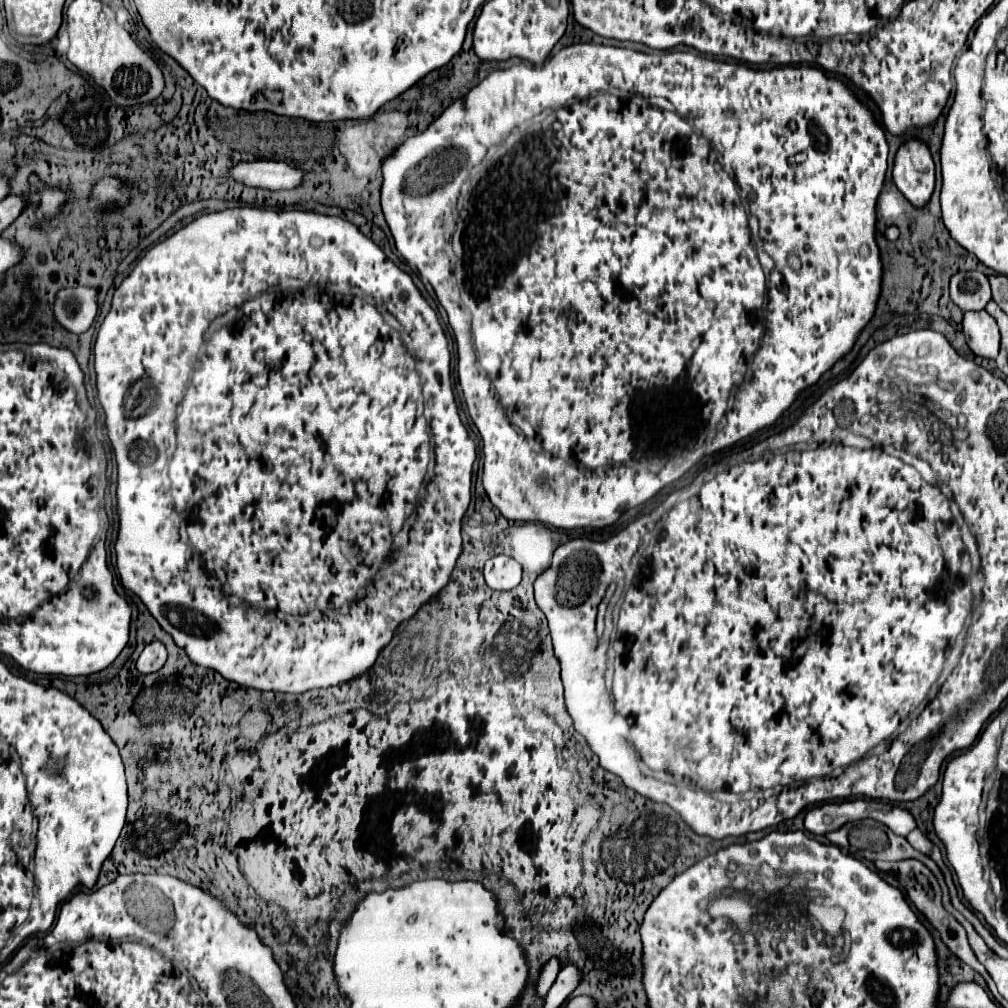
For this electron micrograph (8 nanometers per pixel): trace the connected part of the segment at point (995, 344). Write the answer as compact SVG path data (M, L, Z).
M966 312L964 314L964 334L970 350L976 356L994 360L1000 348L1000 332L996 320L986 312Z

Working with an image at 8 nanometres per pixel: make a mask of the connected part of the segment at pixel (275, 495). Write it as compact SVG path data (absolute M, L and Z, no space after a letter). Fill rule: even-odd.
M242 206L242 208L227 208L222 210L222 212L214 212L214 214L204 214L204 216L198 216L196 220L192 220L188 226L180 228L178 232L174 232L172 236L168 236L166 240L162 240L160 244L156 244L152 250L148 250L148 254L136 264L136 268L130 272L130 276L118 286L118 290L114 292L114 298L112 298L112 308L108 312L108 316L104 318L104 324L100 326L100 332L98 332L98 338L96 338L96 382L98 382L98 398L100 398L100 404L106 412L106 426L108 426L108 436L110 436L110 442L112 442L112 448L114 448L114 456L116 456L116 462L118 462L118 512L120 512L120 532L118 532L118 540L116 540L116 564L118 564L118 572L120 572L120 580L122 584L132 590L134 594L138 594L142 598L142 602L146 604L146 608L150 610L150 614L158 620L158 624L174 638L174 642L186 650L188 658L192 662L196 662L198 666L204 666L204 668L212 668L216 672L220 672L226 680L232 680L232 682L238 682L240 686L246 686L246 688L258 688L258 690L274 690L274 692L292 692L292 694L302 694L306 690L312 690L312 688L328 688L328 686L336 686L340 682L348 682L356 676L360 676L362 672L366 672L368 668L372 668L372 664L376 662L378 658L378 652L392 640L392 634L396 630L396 626L408 618L412 618L416 614L416 610L426 604L432 596L436 596L444 584L448 584L450 580L450 574L454 570L454 564L462 552L462 538L460 538L460 520L464 516L464 512L468 510L468 504L470 504L470 476L472 476L472 464L477 457L476 446L474 441L470 438L466 427L463 425L459 409L456 405L451 375L450 375L450 350L448 348L448 341L446 340L445 333L442 332L440 324L438 324L438 318L436 318L435 310L422 298L422 294L418 292L418 288L414 286L414 282L411 276L402 270L398 270L388 258L386 254L370 240L366 238L354 224L342 220L338 216L328 216L324 214L316 214L314 211L304 211L304 210L281 210L276 211L274 209L258 208L253 206ZM286 278L292 278L294 284L292 288L282 288L284 280ZM228 308L242 308L238 312L238 318L234 320L234 324L228 324L228 326L220 327L218 332L210 332L210 324L222 316L222 314L228 314ZM420 374L422 380L426 382L423 383L423 395L425 402L430 408L430 422L426 424L426 418L424 418L424 404L422 404L422 384L420 384ZM430 438L434 440L434 458L436 458L436 464L434 464L434 474L430 478L430 482L426 485L425 493L420 498L420 504L418 504L418 490L424 482L424 476L426 476L426 468L428 468L428 462L430 462ZM416 510L416 520L410 528L410 538L408 538L408 544L400 550L396 550L390 558L390 562L384 566L384 560L390 552L390 538L394 532L398 532L404 524L404 520ZM372 578L372 600L358 600L360 598L360 588L364 588Z

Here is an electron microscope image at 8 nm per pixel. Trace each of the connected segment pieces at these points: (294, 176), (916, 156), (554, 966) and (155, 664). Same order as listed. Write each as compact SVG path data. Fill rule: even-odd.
M256 160L256 162L242 162L230 170L230 174L254 188L268 188L268 190L284 190L294 188L302 182L302 170L292 168L284 162L270 162L270 160Z
M910 138L898 148L892 178L916 208L926 206L934 192L934 160L924 140Z
M556 956L550 958L550 962L544 966L544 970L542 970L542 974L540 974L540 980L538 980L538 986L536 986L538 996L546 996L548 988L550 988L550 986L554 984L554 980L556 980L560 968L562 968L560 958L556 958Z
M154 640L142 650L142 654L140 654L140 658L136 662L136 668L142 674L152 674L152 672L156 672L156 670L160 670L164 666L166 656L168 656L166 646L162 642Z

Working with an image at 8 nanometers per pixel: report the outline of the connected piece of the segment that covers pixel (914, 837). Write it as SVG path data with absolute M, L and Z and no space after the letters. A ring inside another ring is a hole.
M916 828L916 830L912 830L910 832L910 836L906 838L910 844L912 844L912 848L916 848L916 850L920 850L922 854L930 854L930 850L932 850L932 842Z

